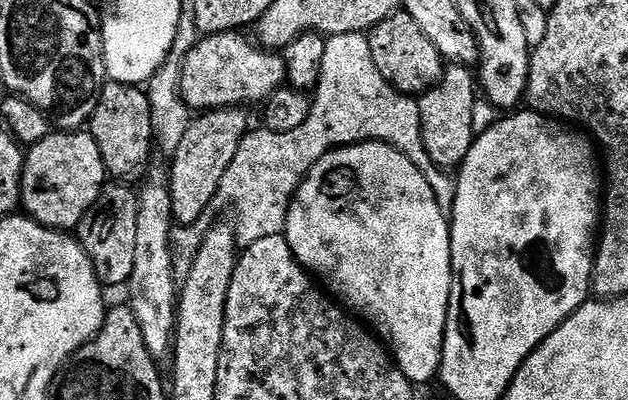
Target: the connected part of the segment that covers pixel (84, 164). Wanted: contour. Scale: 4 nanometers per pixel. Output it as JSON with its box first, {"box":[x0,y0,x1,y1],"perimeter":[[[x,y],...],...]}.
{"box":[21,130,108,232],"perimeter":[[[55,130],[44,141],[25,152],[26,164],[22,166],[22,201],[21,210],[29,218],[36,220],[40,225],[51,227],[53,231],[73,232],[80,225],[84,213],[96,205],[102,196],[103,187],[107,186],[108,176],[104,169],[104,157],[100,157],[100,148],[90,135],[89,130],[76,131]]]}

